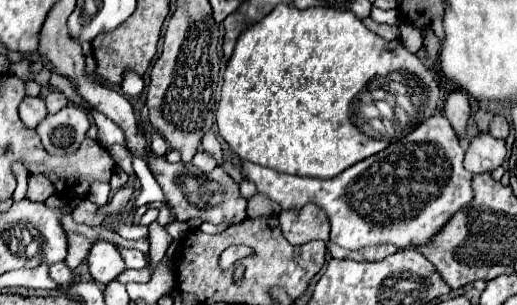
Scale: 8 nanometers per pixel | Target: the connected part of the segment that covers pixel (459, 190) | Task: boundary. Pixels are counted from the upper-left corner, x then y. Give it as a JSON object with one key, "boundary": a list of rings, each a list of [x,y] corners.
{"boundary":[[[438,113],[382,153],[348,167],[332,179],[284,175],[248,161],[242,161],[242,169],[258,193],[276,201],[284,211],[290,207],[300,209],[306,203],[320,205],[332,225],[330,241],[344,249],[362,249],[376,243],[392,243],[402,249],[428,243],[474,197],[474,175],[464,169],[462,159],[464,151],[458,145],[458,135],[450,121]]]}

